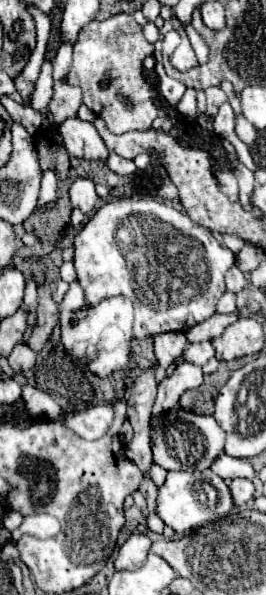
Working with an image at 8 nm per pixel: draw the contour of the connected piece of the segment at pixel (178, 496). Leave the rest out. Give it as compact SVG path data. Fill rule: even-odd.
M206 469L204 473L170 471L166 477L166 483L158 491L158 515L166 525L170 525L180 535L192 533L210 521L222 519L232 509L234 509L234 503L232 503L228 485L224 483L222 477L218 477L210 469Z

